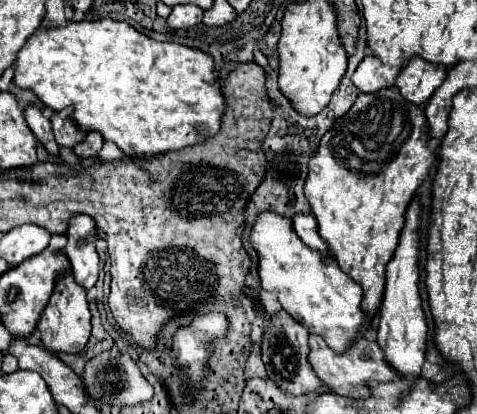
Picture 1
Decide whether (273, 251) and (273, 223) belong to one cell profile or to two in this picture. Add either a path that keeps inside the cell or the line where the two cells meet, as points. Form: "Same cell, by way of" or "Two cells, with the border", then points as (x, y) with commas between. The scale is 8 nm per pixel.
Same cell, by way of (273, 237)

